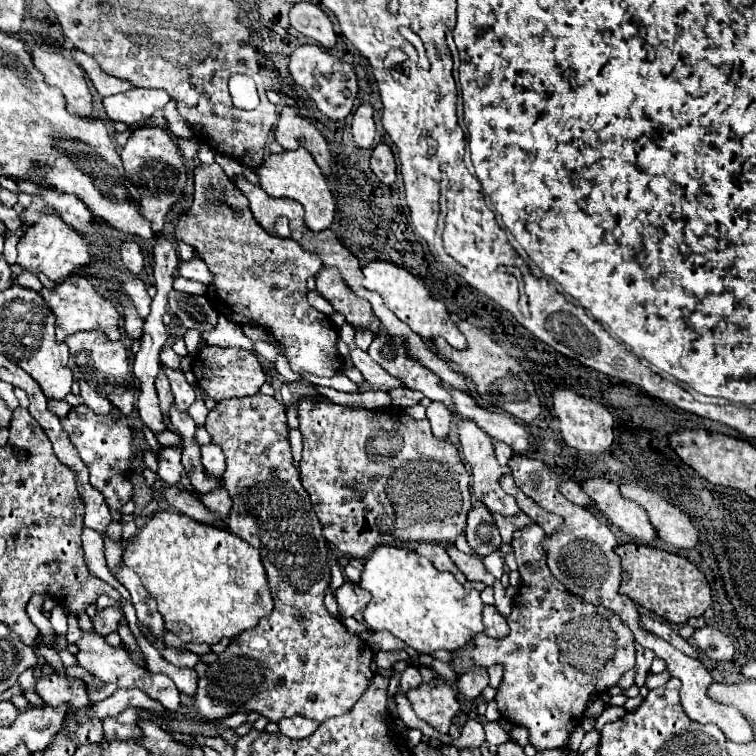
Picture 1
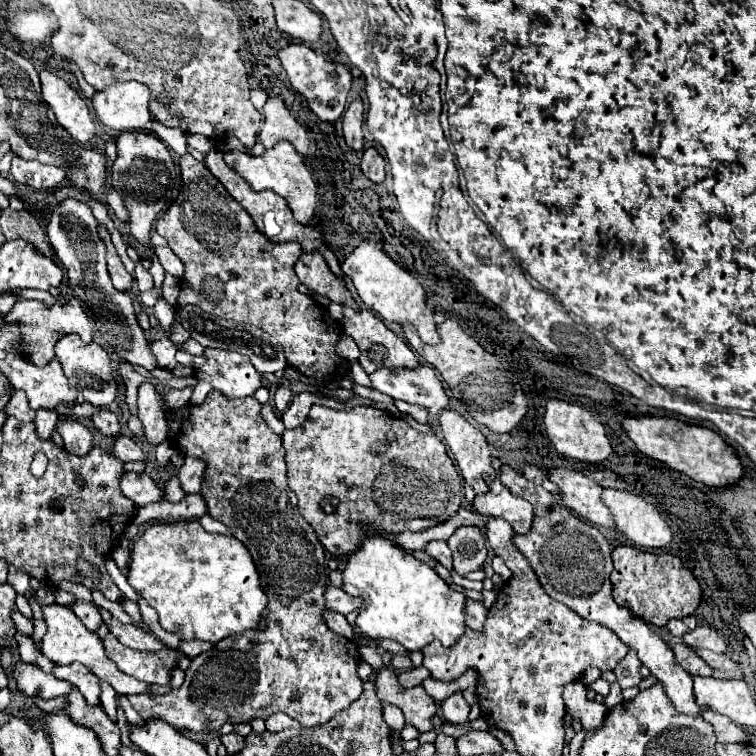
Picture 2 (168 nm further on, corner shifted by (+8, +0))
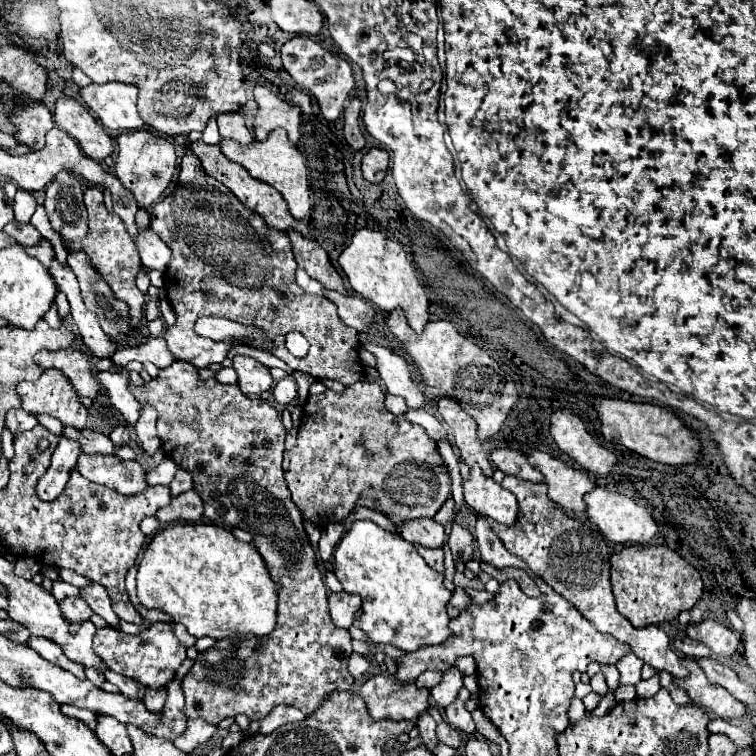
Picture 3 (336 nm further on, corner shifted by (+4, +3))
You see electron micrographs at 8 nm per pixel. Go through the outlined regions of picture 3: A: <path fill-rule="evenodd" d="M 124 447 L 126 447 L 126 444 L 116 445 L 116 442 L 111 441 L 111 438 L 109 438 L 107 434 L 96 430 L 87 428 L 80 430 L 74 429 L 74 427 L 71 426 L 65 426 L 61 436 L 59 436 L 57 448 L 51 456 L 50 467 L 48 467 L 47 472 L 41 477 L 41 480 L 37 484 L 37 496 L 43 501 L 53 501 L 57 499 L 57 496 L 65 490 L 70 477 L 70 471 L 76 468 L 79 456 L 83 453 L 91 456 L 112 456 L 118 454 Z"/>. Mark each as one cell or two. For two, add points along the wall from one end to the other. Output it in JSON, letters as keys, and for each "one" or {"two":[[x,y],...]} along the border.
{"A":{"two":[[61,434],[74,438],[83,452]]}}

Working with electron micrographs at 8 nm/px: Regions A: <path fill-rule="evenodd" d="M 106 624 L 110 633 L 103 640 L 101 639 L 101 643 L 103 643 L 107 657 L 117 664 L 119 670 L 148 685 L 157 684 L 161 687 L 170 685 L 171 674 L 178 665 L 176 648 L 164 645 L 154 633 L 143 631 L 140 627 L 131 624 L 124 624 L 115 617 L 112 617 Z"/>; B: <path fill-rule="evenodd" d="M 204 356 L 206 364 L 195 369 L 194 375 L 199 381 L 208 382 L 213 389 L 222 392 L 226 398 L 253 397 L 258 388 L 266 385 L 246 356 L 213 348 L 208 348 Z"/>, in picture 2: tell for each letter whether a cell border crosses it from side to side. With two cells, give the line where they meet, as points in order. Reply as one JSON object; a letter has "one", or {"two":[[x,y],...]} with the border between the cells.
{"A":{"two":[[110,633],[123,644],[134,649],[156,651],[164,647]]},"B":"one"}

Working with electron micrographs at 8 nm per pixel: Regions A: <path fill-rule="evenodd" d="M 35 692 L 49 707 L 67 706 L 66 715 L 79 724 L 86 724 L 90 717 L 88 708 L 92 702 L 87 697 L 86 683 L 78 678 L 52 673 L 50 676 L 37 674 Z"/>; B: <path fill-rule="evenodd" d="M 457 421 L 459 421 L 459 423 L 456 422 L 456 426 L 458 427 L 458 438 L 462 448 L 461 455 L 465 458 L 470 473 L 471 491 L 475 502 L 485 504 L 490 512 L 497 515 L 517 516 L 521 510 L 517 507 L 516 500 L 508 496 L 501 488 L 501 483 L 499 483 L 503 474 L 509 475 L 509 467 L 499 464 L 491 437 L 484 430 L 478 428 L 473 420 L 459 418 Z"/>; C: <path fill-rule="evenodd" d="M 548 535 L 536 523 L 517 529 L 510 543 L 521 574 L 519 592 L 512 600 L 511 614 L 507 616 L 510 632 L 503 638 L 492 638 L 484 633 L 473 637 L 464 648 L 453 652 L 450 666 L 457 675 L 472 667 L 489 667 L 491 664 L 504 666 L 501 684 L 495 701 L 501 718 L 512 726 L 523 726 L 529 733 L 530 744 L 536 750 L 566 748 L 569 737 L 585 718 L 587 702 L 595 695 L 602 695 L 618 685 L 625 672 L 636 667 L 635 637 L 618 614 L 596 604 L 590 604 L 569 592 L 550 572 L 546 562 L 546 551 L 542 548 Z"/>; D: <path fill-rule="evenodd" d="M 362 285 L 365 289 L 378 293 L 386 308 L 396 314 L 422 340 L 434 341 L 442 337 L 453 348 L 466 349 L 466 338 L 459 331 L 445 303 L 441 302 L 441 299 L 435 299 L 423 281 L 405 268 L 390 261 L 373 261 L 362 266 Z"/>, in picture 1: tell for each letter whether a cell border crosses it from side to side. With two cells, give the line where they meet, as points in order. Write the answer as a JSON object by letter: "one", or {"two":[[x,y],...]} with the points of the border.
{"A":"one","B":"one","C":"one","D":"one"}

